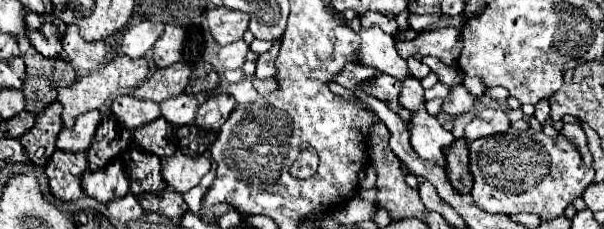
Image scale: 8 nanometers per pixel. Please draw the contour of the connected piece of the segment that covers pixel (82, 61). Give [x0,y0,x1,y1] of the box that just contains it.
[62,25,106,71]

